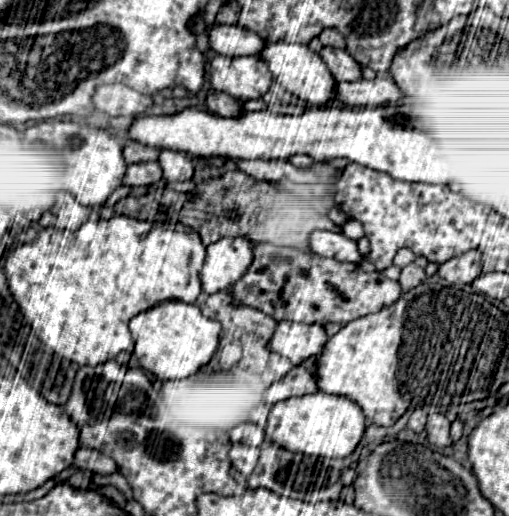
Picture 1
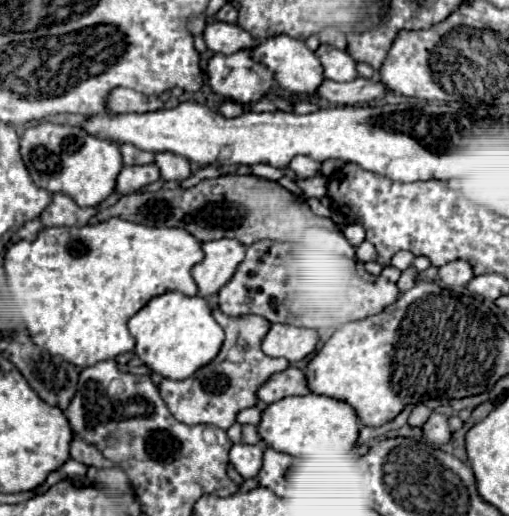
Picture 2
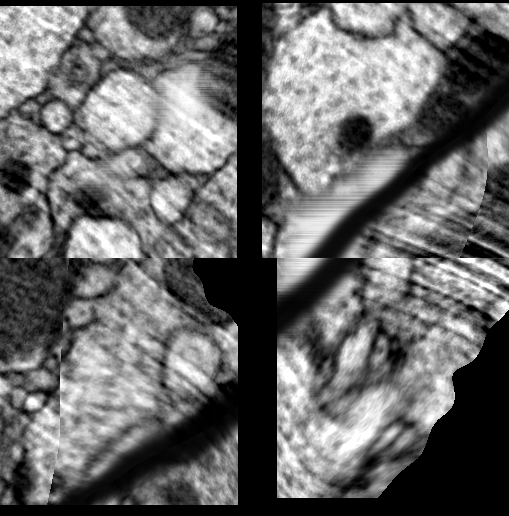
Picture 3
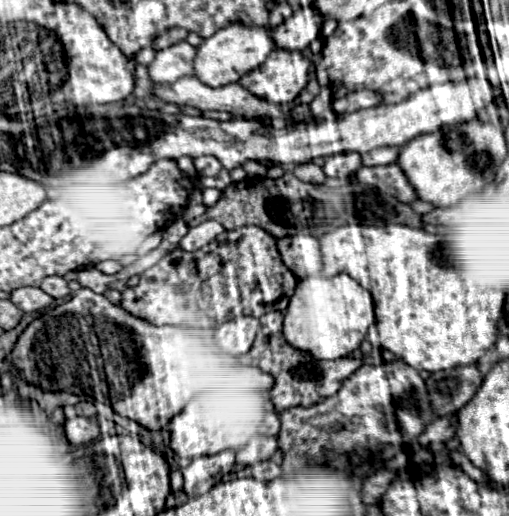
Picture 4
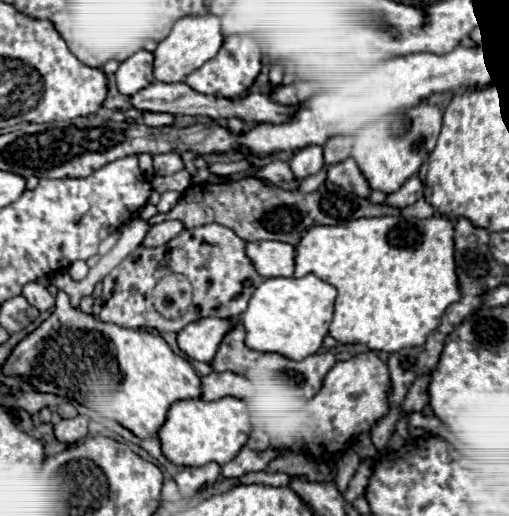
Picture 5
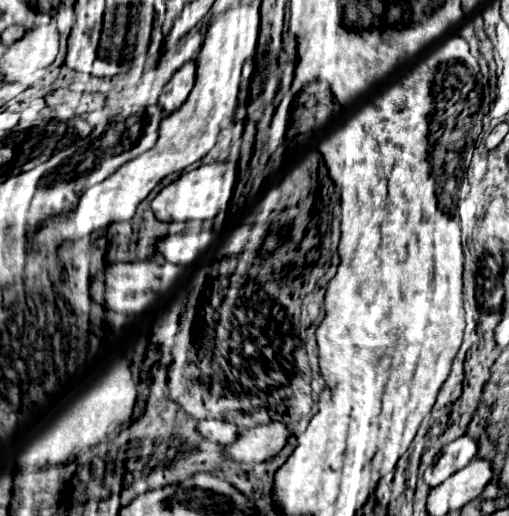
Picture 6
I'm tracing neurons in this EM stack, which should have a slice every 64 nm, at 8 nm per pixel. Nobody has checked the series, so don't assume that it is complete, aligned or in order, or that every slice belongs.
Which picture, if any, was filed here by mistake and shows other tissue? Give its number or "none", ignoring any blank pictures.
6

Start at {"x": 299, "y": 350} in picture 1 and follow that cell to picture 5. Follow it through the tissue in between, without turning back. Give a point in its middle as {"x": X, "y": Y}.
{"x": 199, "y": 341}

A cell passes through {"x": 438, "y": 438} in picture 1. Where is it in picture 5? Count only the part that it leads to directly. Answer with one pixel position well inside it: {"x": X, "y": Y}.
{"x": 69, "y": 431}

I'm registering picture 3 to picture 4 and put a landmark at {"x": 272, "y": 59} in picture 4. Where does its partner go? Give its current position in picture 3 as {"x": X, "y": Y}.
{"x": 356, "y": 313}

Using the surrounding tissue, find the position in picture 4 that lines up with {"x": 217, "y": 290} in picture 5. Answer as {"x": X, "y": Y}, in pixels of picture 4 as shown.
{"x": 261, "y": 288}

